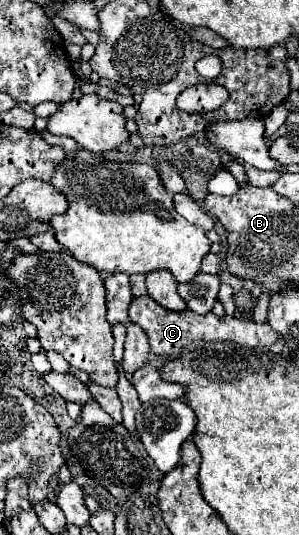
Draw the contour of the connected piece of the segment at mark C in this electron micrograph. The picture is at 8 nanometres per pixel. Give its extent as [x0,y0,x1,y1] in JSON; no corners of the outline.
[129,292,281,358]

